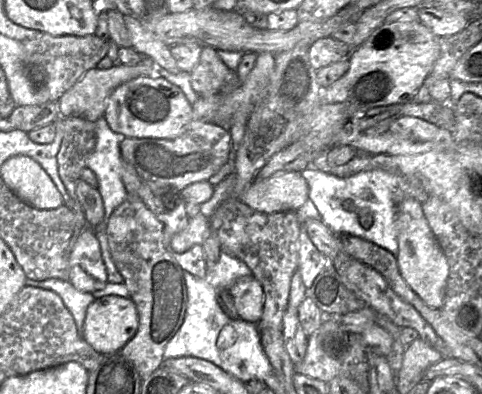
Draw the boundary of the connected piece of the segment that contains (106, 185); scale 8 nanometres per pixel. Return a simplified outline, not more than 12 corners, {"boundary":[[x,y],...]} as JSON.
{"boundary":[[104,117],[86,167],[98,179],[105,220],[128,197],[119,143]]}

